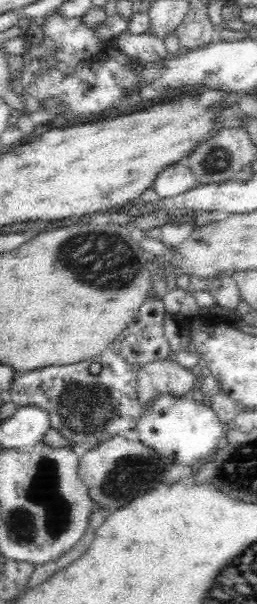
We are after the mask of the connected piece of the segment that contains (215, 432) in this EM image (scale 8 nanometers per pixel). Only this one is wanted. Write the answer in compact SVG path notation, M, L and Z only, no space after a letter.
M162 394L158 398L154 398L149 402L148 410L144 412L144 416L137 420L137 425L134 432L140 432L138 434L138 440L141 441L146 447L153 448L158 455L164 456L169 462L177 462L178 464L185 464L186 466L192 466L192 464L202 463L202 460L210 454L214 453L214 450L218 449L220 444L223 444L225 440L225 433L227 426L222 424L222 421L218 419L218 415L213 411L213 408L206 404L206 401L196 402L188 397L172 397L171 394Z

